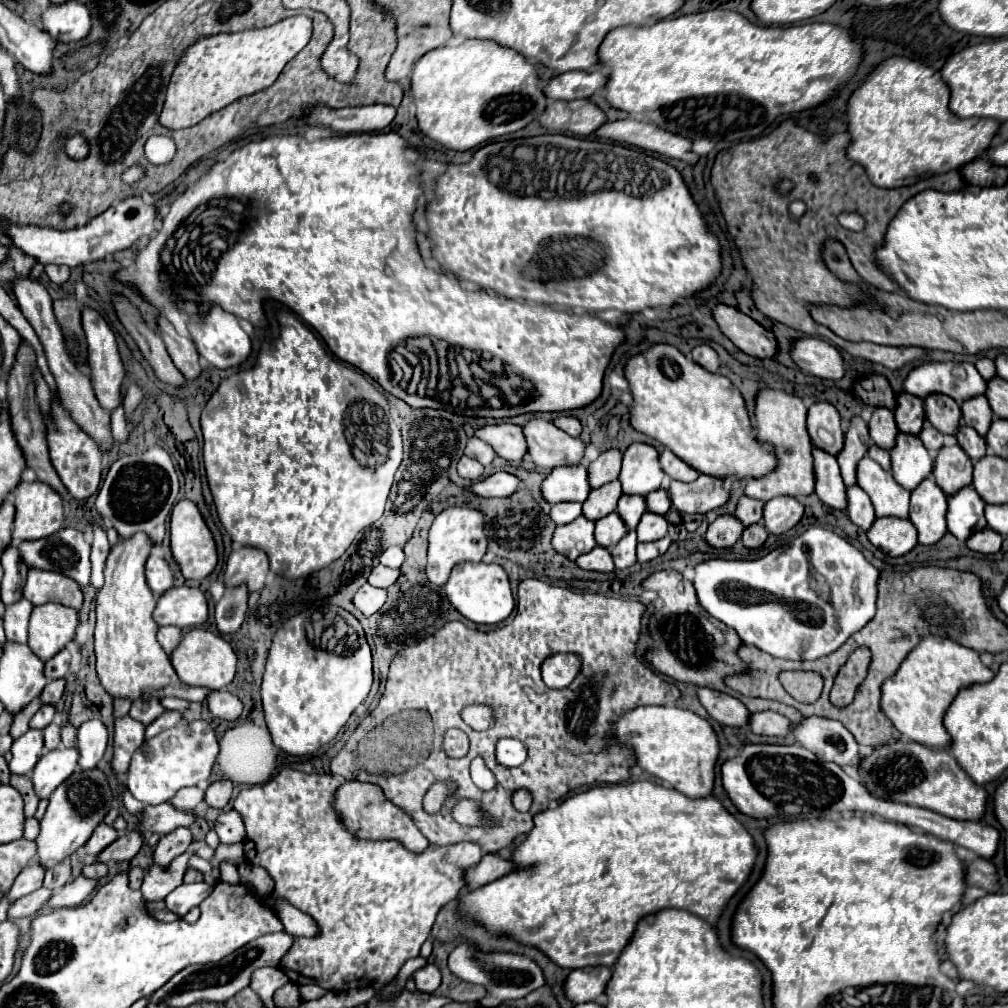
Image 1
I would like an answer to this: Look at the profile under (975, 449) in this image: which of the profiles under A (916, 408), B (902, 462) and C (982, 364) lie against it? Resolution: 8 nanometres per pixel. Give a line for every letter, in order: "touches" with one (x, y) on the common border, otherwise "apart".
A: apart
B: apart
C: apart

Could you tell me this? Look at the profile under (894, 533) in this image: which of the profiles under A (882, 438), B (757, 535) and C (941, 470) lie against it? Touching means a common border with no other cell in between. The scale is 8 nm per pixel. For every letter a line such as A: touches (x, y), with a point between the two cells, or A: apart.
A: apart
B: apart
C: apart

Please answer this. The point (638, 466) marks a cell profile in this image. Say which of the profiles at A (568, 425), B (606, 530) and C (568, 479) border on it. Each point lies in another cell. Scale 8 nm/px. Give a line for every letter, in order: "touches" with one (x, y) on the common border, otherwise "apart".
A: apart
B: apart
C: apart

